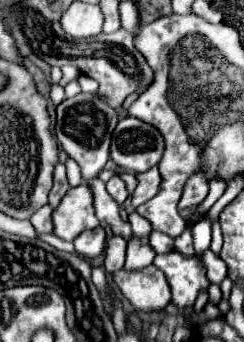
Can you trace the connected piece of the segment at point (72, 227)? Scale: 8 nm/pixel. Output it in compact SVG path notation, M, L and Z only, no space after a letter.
M89 184L71 188L61 204L53 210L55 236L63 240L75 240L83 230L97 228L99 220L93 208L93 192Z

